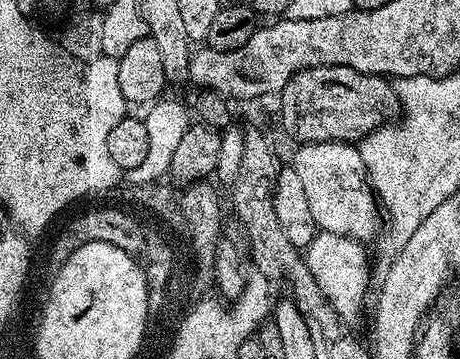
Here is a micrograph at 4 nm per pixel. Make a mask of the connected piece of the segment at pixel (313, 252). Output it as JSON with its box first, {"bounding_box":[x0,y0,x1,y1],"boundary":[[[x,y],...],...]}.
{"bounding_box":[304,230,370,320],"boundary":[[[323,230],[315,236],[312,244],[304,247],[304,257],[312,276],[316,276],[316,284],[320,284],[320,292],[336,308],[336,312],[343,320],[351,320],[362,310],[362,305],[366,302],[366,289],[370,286],[370,262],[366,259],[367,247],[363,243],[356,241],[355,238],[340,236],[336,232]]]}

